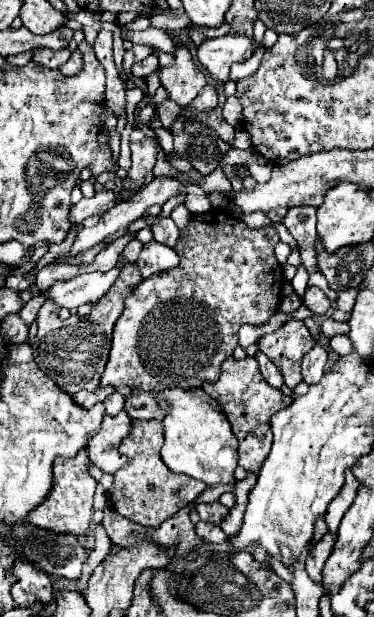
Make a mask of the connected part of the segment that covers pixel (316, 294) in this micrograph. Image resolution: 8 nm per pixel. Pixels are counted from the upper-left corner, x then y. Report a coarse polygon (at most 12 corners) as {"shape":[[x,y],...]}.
{"shape":[[307,288],[303,304],[317,316],[331,310],[319,288]]}

